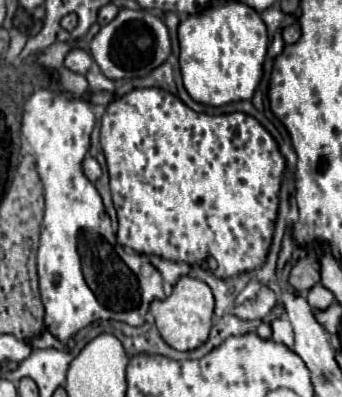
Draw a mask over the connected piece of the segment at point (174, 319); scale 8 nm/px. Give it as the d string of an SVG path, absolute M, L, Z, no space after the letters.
M183 276L173 286L171 296L163 300L153 300L149 310L155 316L155 326L159 328L161 338L175 350L187 352L201 346L209 336L211 316L213 316L213 294L203 280L197 280L193 276Z

